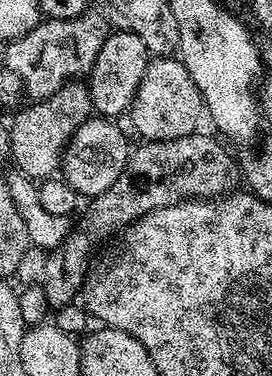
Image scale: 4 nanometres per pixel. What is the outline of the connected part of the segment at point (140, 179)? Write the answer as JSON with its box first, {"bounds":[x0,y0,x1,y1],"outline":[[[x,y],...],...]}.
{"bounds":[39,133,242,309],"outline":[[[193,133],[186,137],[174,137],[173,139],[150,139],[141,142],[140,148],[133,150],[128,157],[128,164],[122,169],[118,181],[110,185],[102,193],[91,196],[79,216],[78,222],[69,231],[68,236],[60,244],[53,247],[46,257],[46,269],[42,272],[42,281],[39,287],[46,293],[46,301],[49,308],[57,309],[71,304],[73,300],[81,294],[84,280],[90,274],[88,258],[92,255],[92,250],[99,245],[103,239],[108,239],[112,234],[123,232],[131,223],[137,223],[146,213],[154,209],[169,207],[175,203],[184,203],[188,199],[219,199],[221,195],[235,192],[239,183],[242,183],[242,171],[232,160],[232,155],[227,151],[229,148],[215,134],[200,135]]]}

